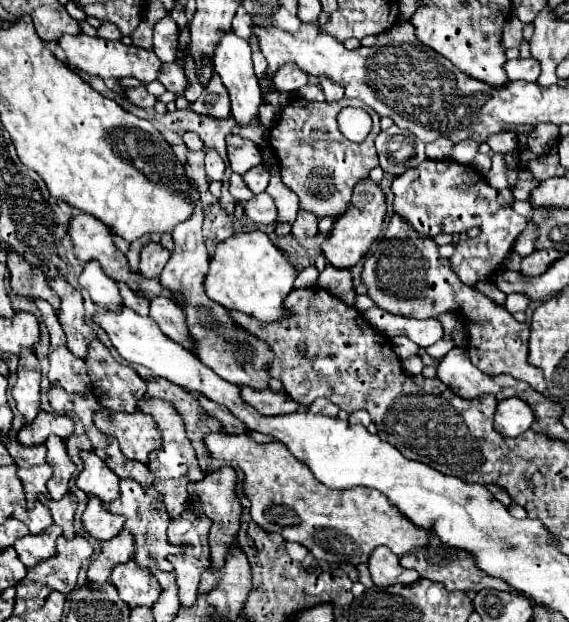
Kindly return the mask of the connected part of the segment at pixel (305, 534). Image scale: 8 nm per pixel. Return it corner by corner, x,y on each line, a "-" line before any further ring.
207,434
205,446
209,448
211,456
225,462
237,462
241,470
245,472
245,484
243,492
251,502
251,518
267,532
279,532
287,542
297,542
305,546
317,560
323,562
337,562
337,564
367,564
371,552
377,546
391,548
397,556
411,554
419,548
423,548
429,542
429,530
415,526
389,502
385,494
379,490
369,488
357,488
357,490
329,490
323,486
313,472
305,466
305,462
297,460
281,442
269,442
269,444
257,444
251,436
229,436
229,434

